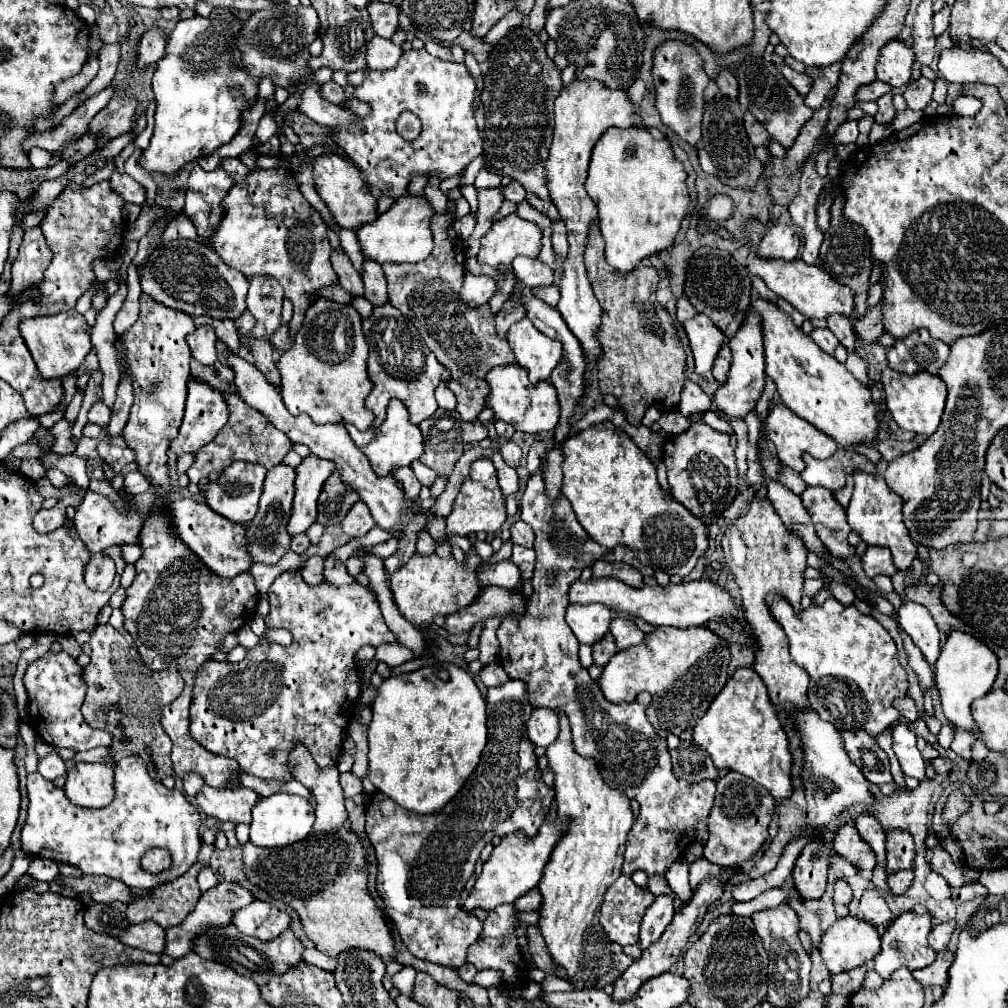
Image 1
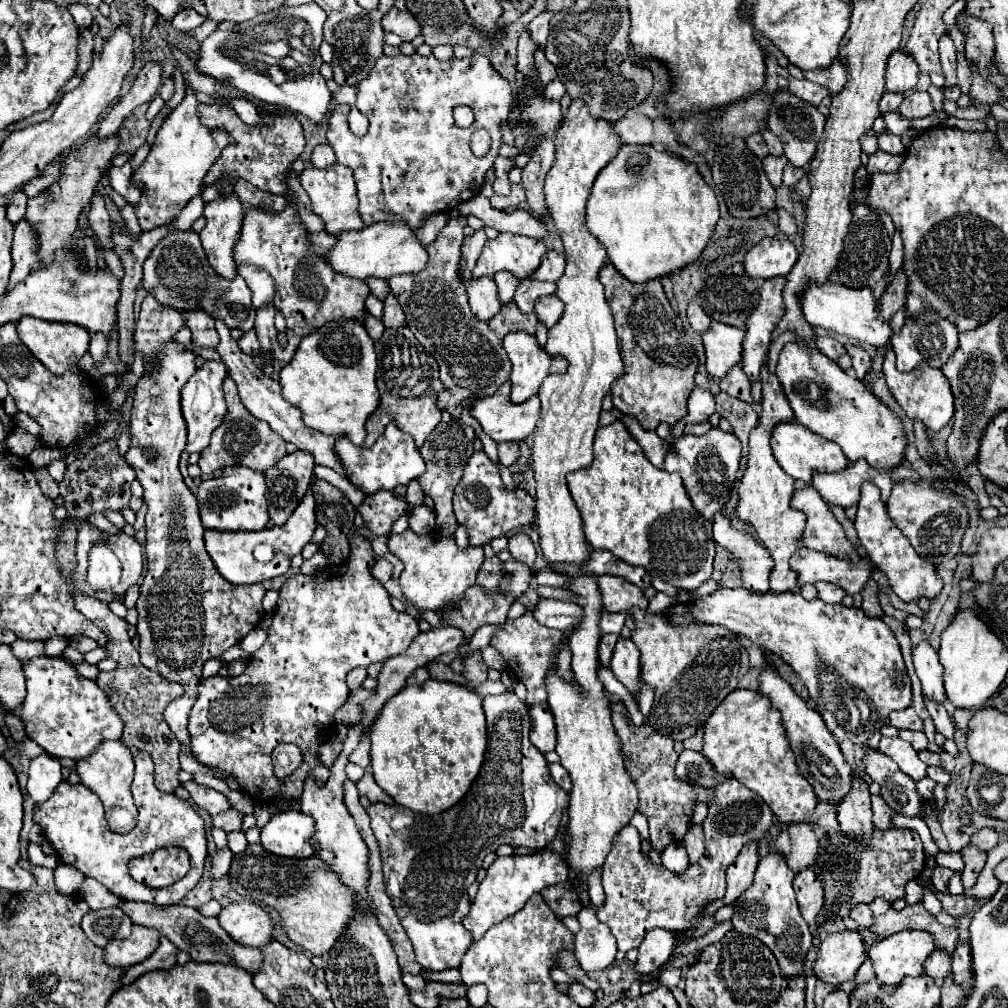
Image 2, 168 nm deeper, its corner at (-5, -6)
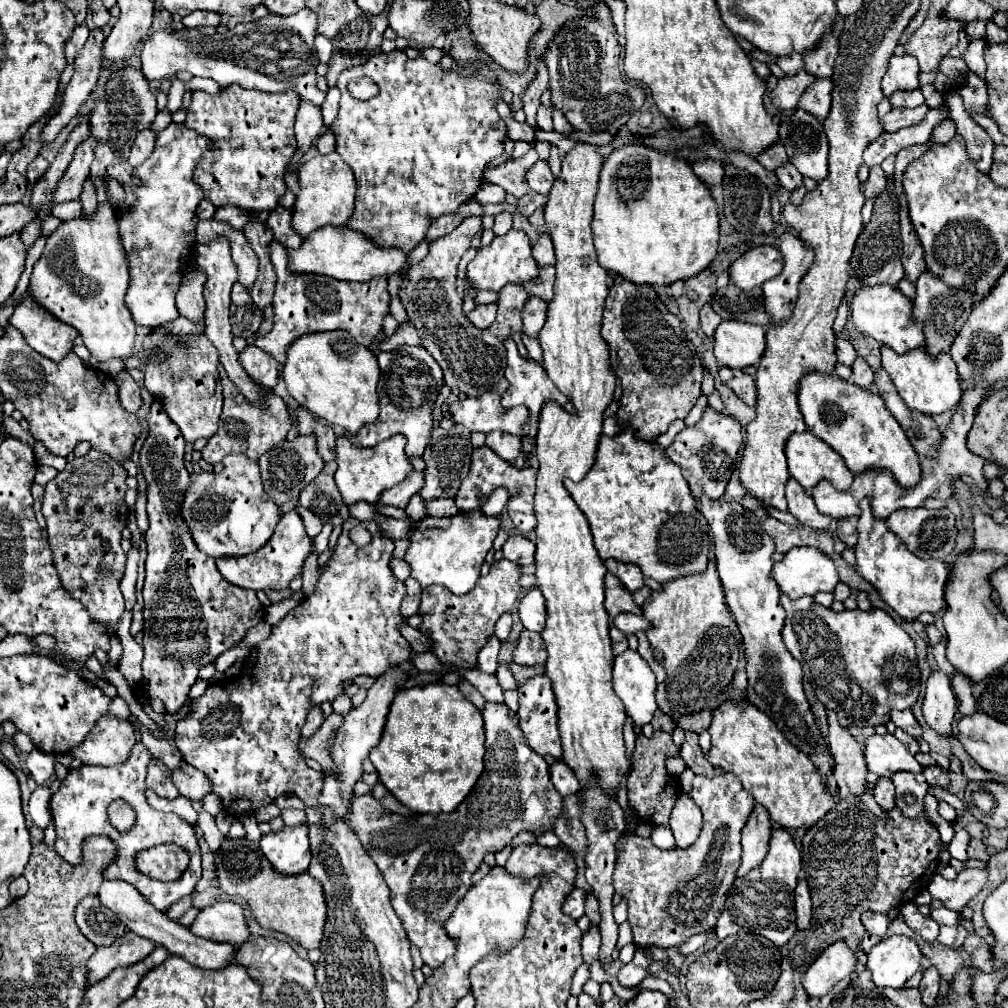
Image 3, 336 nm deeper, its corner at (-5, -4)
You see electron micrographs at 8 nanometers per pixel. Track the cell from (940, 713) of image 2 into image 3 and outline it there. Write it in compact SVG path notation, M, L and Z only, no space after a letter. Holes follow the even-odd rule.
M950 736L948 738L950 742L952 742L952 746L954 746L954 754L956 754L956 758L962 762L962 772L966 774L966 778L968 780L976 780L976 782L980 782L980 780L990 780L990 782L1000 782L1000 780L994 780L986 770L982 770L968 754L966 754L966 750L962 748L962 744L954 738L954 736Z

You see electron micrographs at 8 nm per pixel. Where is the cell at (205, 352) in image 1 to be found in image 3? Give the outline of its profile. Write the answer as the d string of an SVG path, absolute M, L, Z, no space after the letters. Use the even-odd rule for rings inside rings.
M192 268L184 274L182 284L176 292L176 306L180 316L186 316L192 322L202 322L204 320L204 272L200 272L200 268Z

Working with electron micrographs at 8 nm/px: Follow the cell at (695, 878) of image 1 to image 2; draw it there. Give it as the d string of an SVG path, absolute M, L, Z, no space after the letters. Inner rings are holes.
M690 826L686 838L684 838L684 848L690 856L690 864L696 864L702 854L704 854L704 832L700 826Z

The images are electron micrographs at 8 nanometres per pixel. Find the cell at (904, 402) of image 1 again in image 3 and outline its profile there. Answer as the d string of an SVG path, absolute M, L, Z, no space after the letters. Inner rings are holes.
M882 346L880 352L882 352L884 370L890 374L898 394L904 398L904 402L912 410L932 416L932 414L942 414L946 410L956 408L956 404L960 402L960 396L962 396L962 388L960 388L956 364L946 352L938 354L936 358L930 358L924 346L910 350L906 354L896 354L892 348Z

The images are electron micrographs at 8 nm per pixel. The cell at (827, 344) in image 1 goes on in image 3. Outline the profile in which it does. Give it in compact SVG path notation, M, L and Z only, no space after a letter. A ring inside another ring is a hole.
M842 338L836 340L836 354L838 354L838 362L846 364L846 366L850 366L856 360L854 346L848 340L842 340Z

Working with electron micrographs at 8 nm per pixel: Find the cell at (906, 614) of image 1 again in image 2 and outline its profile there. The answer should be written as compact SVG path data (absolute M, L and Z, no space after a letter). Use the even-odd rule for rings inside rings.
M920 640L920 644L914 646L912 656L914 656L916 674L922 682L924 694L938 702L944 702L946 694L944 694L944 684L942 684L942 664L930 640Z

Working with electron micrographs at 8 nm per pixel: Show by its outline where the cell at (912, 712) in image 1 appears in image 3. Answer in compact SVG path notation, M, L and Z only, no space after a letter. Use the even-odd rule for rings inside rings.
M892 710L890 716L892 716L892 722L894 722L898 728L902 728L904 732L908 732L910 736L918 738L918 736L922 734L922 728L918 726L912 710Z

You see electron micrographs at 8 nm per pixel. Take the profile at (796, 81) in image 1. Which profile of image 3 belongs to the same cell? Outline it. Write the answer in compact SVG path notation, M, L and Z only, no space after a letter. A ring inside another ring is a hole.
M818 78L810 88L806 88L806 92L802 94L798 108L810 112L812 116L816 116L818 120L826 120L828 112L830 112L830 104L832 104L832 80L822 80Z

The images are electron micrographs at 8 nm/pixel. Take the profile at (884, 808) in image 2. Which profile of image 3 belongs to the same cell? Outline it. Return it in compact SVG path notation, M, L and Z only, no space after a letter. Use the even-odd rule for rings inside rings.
M878 778L872 792L874 792L874 798L876 798L876 802L880 804L882 810L890 810L894 806L896 792L894 792L894 784L892 784L890 778Z

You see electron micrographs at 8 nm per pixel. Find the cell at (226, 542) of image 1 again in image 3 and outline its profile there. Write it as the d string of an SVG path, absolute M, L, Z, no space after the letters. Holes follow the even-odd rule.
M296 510L282 516L274 536L268 540L264 548L254 552L252 556L240 556L240 558L220 558L216 560L220 574L230 584L236 584L240 588L250 588L254 592L258 590L284 590L290 586L290 582L302 574L302 564L310 554L310 538L306 536L302 518Z

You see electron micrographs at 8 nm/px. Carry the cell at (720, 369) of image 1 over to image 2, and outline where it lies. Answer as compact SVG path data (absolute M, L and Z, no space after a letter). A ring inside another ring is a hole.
M736 364L736 366L720 380L720 388L722 388L722 392L726 392L728 396L734 396L734 398L744 400L744 402L752 402L750 382L748 382L746 374L742 372L742 366L740 366L740 364Z

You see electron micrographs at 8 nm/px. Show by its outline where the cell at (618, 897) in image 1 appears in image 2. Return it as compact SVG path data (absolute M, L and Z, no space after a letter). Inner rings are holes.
M728 778L726 782L718 784L708 804L708 816L702 822L702 830L706 834L706 852L700 862L688 866L682 876L668 872L664 866L654 866L640 852L640 834L634 826L620 830L620 836L616 838L602 868L606 900L604 906L596 908L598 920L610 926L618 942L618 950L628 952L638 948L646 932L652 928L666 928L670 932L682 932L688 928L704 904L724 896L726 868L736 860L746 842L766 840L766 834L774 824L772 818L774 816L768 804L736 778Z

